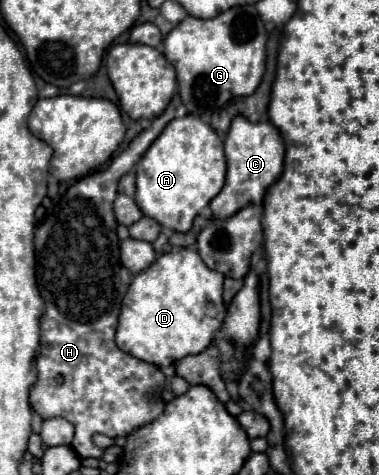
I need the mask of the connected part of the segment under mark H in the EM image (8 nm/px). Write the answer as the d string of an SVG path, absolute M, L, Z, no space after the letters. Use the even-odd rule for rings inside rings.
M176 94L176 96L172 98L172 102L168 104L168 108L166 108L158 118L152 120L150 128L142 130L142 132L130 142L130 146L128 146L120 156L116 156L116 158L112 160L112 164L110 164L106 170L98 170L98 172L88 174L88 176L80 178L78 182L74 182L74 184L66 190L66 194L60 198L60 210L54 212L54 214L50 214L48 218L44 218L44 220L38 224L38 228L36 228L36 242L38 242L38 244L36 244L36 278L38 278L40 296L42 296L42 300L44 300L44 314L40 316L40 354L38 354L38 358L36 358L36 372L38 372L38 378L36 378L36 382L32 384L32 388L30 388L28 400L30 400L30 406L32 406L42 418L64 416L68 422L74 424L76 436L74 436L74 440L72 440L72 448L74 448L74 452L76 452L80 458L100 458L100 456L102 456L102 450L100 450L98 446L94 446L94 442L92 442L92 436L94 436L94 434L106 434L106 436L110 436L110 438L128 436L128 432L132 432L132 430L138 428L140 424L152 422L152 420L154 420L156 416L160 416L160 412L164 410L164 400L162 400L160 394L162 394L162 388L164 388L164 380L166 380L166 378L164 378L162 370L160 370L158 366L150 364L150 362L142 362L142 360L138 360L138 358L134 358L134 356L122 352L122 350L116 346L116 342L114 342L114 332L116 332L118 314L120 314L120 300L122 300L124 292L128 290L130 272L120 264L120 244L118 244L118 236L116 236L116 226L118 226L118 224L116 224L116 218L114 218L114 212L112 212L112 200L116 198L118 180L120 180L126 172L130 172L130 170L134 168L134 164L140 160L140 156L148 150L148 144L152 144L152 140L156 140L156 136L164 130L164 126L168 124L168 120L174 118L174 114L176 114L176 104L178 104L178 102L180 102L180 98L178 98L178 94ZM58 376L64 378L62 384L56 380Z

